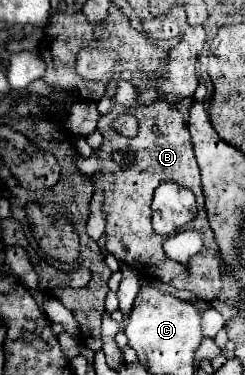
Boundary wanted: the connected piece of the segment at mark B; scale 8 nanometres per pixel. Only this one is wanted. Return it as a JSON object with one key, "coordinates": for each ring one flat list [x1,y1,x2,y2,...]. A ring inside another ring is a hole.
{"coordinates":[[157,101,153,105,135,105,135,107,127,107,127,111,119,111,119,115,133,115,137,117,139,121,139,131,135,137,125,137,121,135,119,131,111,129,111,117,109,113,103,115,99,119,99,125,97,129,103,133,105,141,103,145,97,149,97,155,103,159,103,167,99,173,93,175,93,181,95,181,95,187,103,187,103,193,105,193,105,205,103,205,103,211,105,211,105,219,107,219,107,227,105,227,105,233,107,233,107,251,111,255,117,257,117,261,133,267,139,271,139,275,143,277,149,277,149,279,159,279,175,289,189,289,193,291,199,299,203,301,213,301,219,291,221,291,221,259,219,259,219,253,217,253,217,243,215,243,215,237,213,237,213,231,209,227,209,221,207,221,207,215,205,215,205,197,203,197,203,189,201,189,201,175,199,175,199,167,197,167,197,161,195,161,195,155,193,155,193,143,191,143,191,135,187,131,187,123,183,119,183,115,173,109,171,105,167,105,165,101],[115,151,121,151,127,159,131,159,133,163,129,163,127,167,123,167,123,163,115,163,113,161,113,153],[161,181,177,181,179,185,185,185,189,187,193,193,195,193,195,199,197,199,197,217,193,223,187,225,187,229,199,229,203,231,203,251,197,253,193,259,189,259,187,263,179,263,179,261,171,261,165,251,163,251,163,235,157,235,153,225,151,225,151,199,153,199,154,191,157,185,161,184]]}

